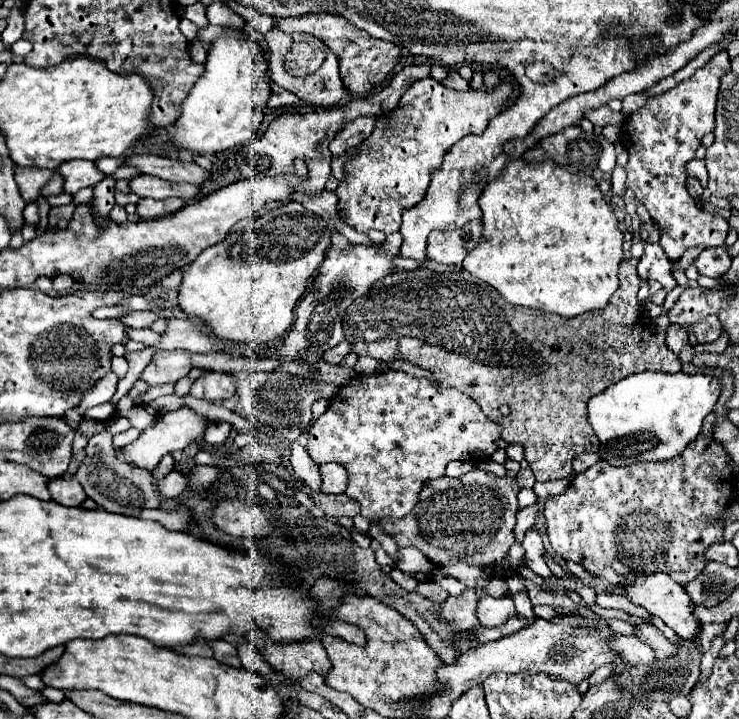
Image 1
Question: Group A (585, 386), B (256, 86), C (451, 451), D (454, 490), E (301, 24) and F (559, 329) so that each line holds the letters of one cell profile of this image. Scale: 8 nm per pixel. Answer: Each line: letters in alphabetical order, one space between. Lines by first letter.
A F
B
C
D
E

